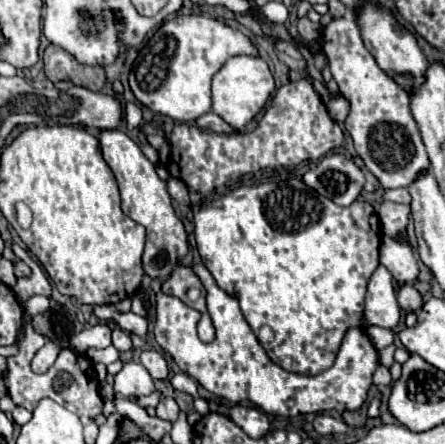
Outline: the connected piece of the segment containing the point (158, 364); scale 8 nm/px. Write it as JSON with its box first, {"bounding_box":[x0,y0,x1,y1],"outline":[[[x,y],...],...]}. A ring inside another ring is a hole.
{"bounding_box":[140,350,168,380],"outline":[[[144,350],[140,356],[142,366],[150,372],[150,376],[154,380],[166,380],[168,378],[168,364],[164,360],[164,356],[156,350]]]}

